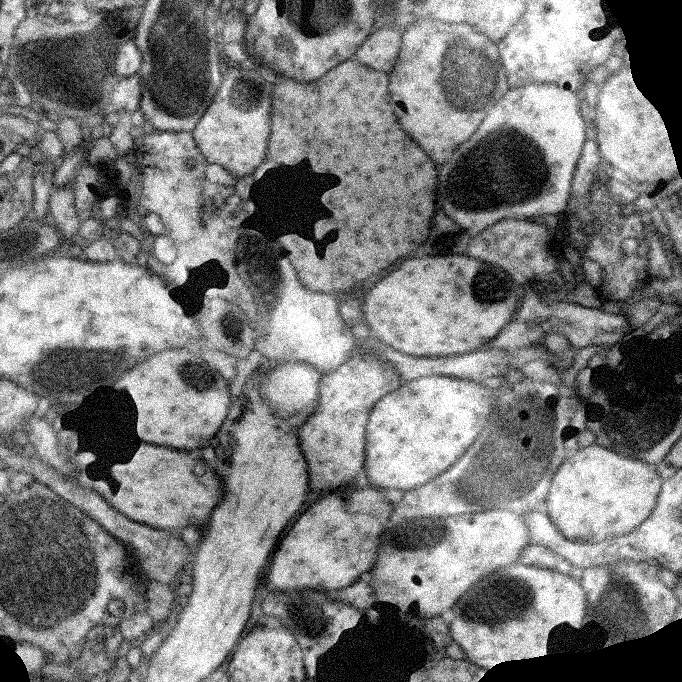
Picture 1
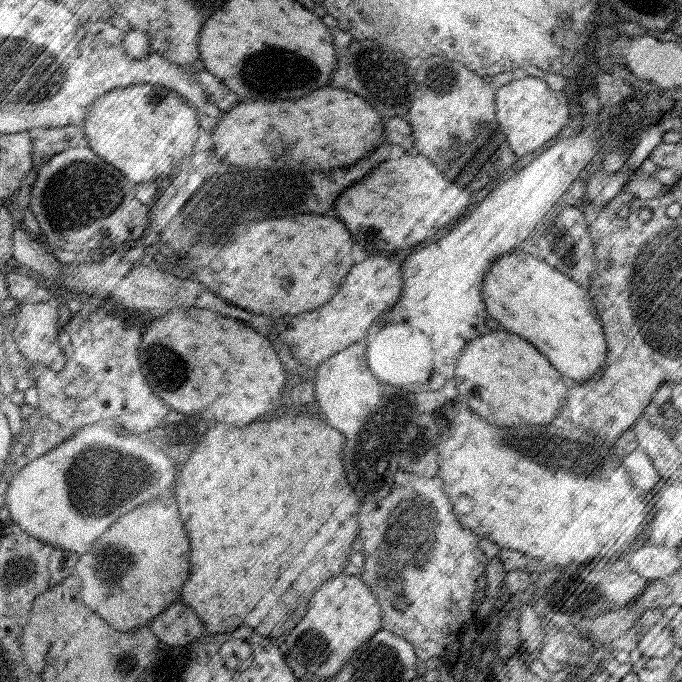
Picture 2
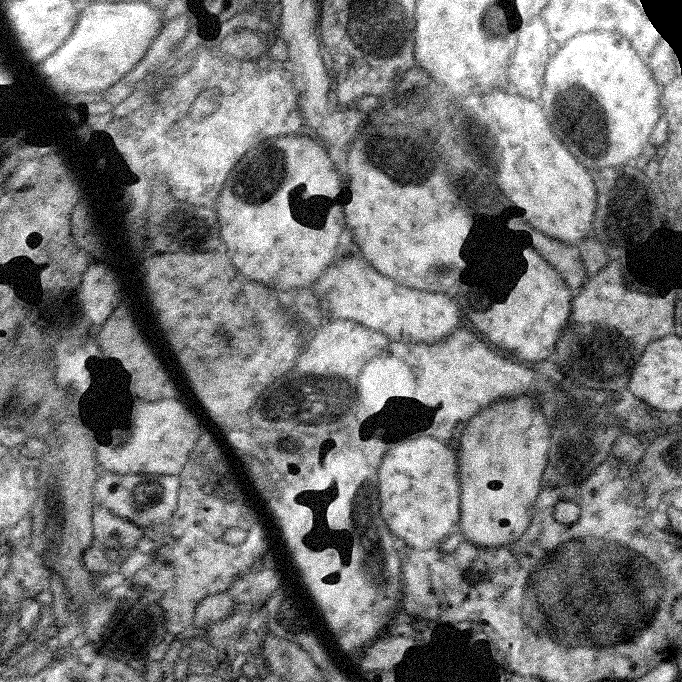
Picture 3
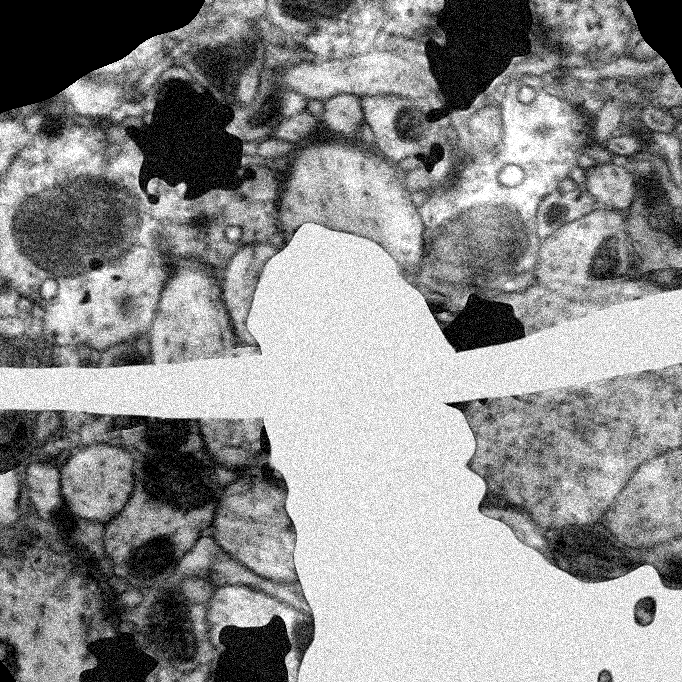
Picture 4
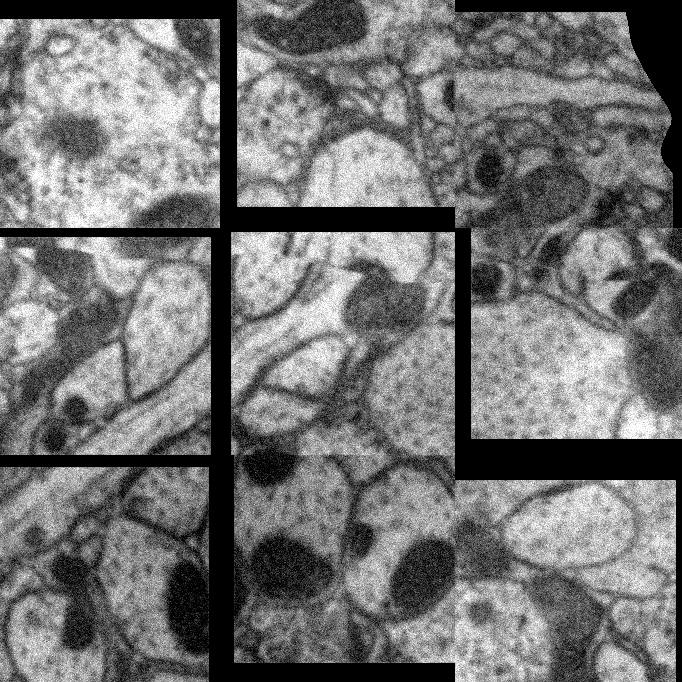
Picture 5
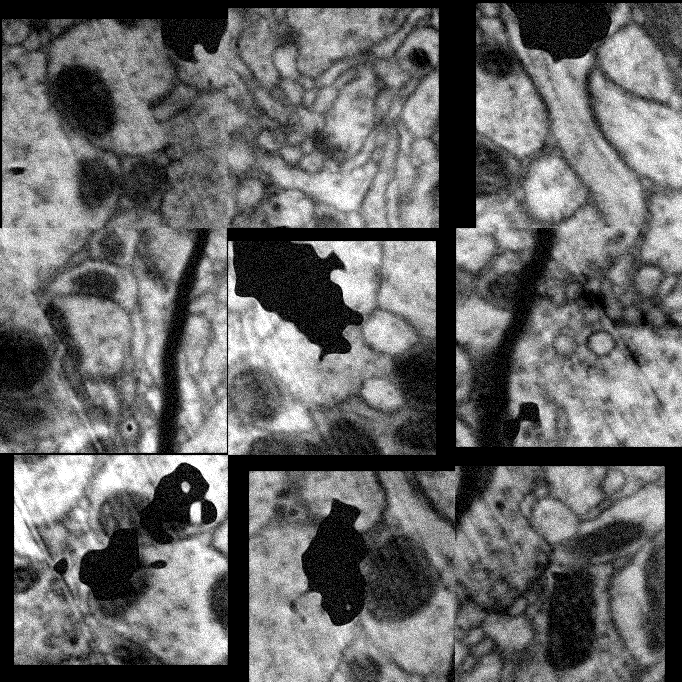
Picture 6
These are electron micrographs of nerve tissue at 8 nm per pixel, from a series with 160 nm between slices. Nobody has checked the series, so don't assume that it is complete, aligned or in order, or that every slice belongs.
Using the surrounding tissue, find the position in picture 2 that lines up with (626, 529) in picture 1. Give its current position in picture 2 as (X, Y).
(141, 91)

